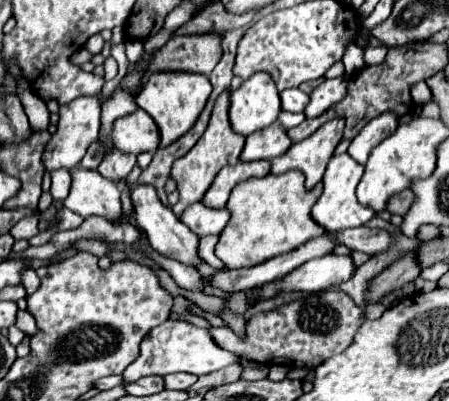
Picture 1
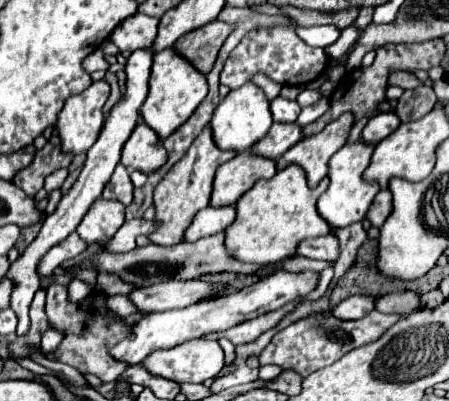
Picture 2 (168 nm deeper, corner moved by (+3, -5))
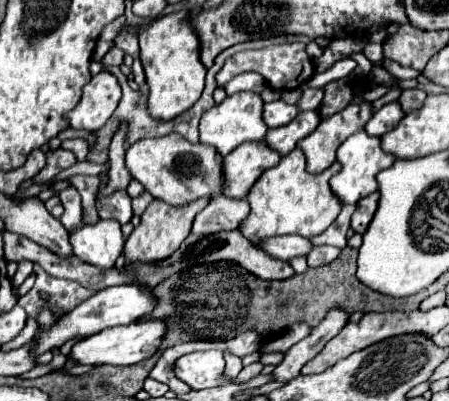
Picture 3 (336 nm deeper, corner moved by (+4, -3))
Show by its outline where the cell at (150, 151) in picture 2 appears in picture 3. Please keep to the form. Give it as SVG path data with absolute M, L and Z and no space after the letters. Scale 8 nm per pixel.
M171 133L167 137L159 137L159 139L139 139L135 141L127 151L125 151L125 167L129 169L129 173L143 183L143 187L157 199L163 199L171 205L183 205L189 203L193 199L205 197L205 195L219 195L221 185L223 185L223 173L221 173L221 161L217 157L217 149L211 149L209 145L203 143L189 143L183 141L183 137L179 137L177 133Z

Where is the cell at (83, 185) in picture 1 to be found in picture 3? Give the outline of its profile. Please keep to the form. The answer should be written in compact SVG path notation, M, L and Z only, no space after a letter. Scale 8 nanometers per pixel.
M99 219L93 225L83 225L71 233L69 241L75 255L87 263L99 265L101 269L115 265L125 243L121 235L121 223L115 219Z

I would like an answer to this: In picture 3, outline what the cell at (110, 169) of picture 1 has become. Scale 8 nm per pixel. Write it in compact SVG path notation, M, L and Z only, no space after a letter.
M121 189L121 191L115 191L111 195L105 195L105 197L97 199L97 213L99 213L101 219L111 217L111 219L117 219L121 223L131 221L133 211L131 211L129 193L125 189Z

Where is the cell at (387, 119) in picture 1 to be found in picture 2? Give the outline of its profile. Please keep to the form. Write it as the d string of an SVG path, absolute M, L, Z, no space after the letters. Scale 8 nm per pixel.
M394 111L378 113L378 115L374 115L374 117L368 121L368 125L364 127L364 131L362 131L362 141L376 145L376 143L380 143L384 137L388 137L394 129L398 129L398 125L400 125L400 119L398 119L398 115L396 115Z

